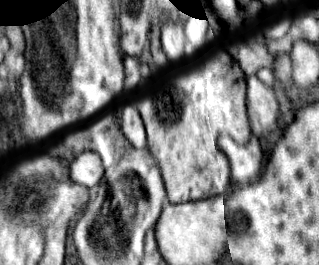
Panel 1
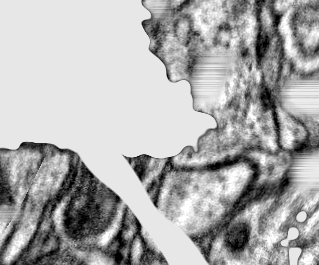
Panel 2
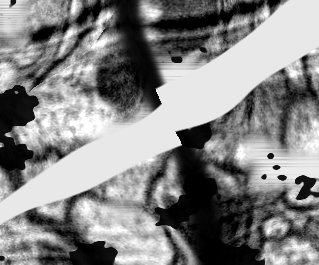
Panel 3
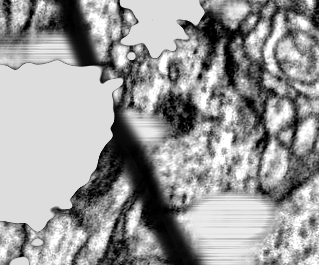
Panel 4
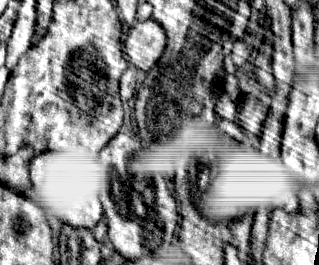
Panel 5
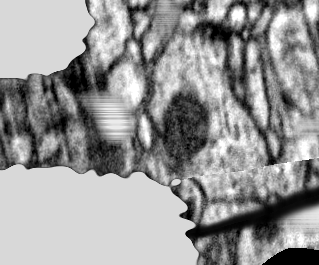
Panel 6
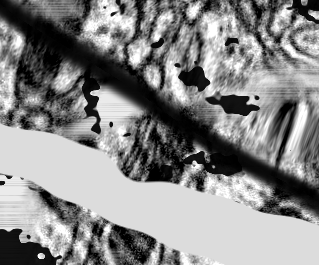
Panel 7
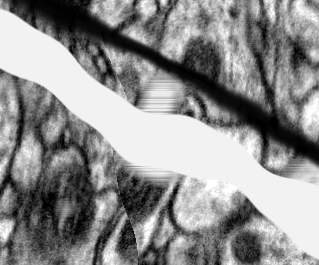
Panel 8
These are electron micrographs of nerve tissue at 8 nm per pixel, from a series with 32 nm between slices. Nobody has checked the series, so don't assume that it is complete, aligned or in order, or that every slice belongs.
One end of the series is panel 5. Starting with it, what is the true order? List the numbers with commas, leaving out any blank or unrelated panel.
5, 6, 3, 8, 4, 1, 7, 2

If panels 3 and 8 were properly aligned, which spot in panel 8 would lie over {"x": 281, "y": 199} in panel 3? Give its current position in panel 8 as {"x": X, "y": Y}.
{"x": 7, "y": 185}

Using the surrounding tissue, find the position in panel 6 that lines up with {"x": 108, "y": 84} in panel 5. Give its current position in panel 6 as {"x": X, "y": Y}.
{"x": 163, "y": 131}

